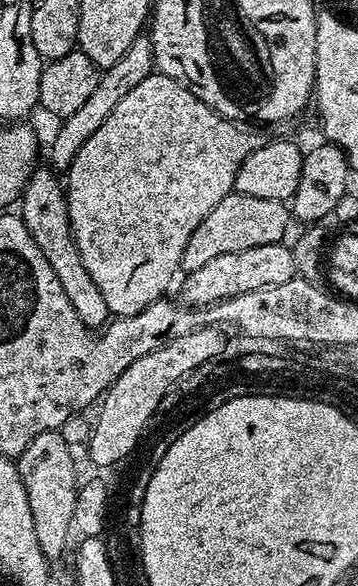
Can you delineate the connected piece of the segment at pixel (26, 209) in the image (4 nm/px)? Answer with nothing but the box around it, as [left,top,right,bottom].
[18,165,110,329]

